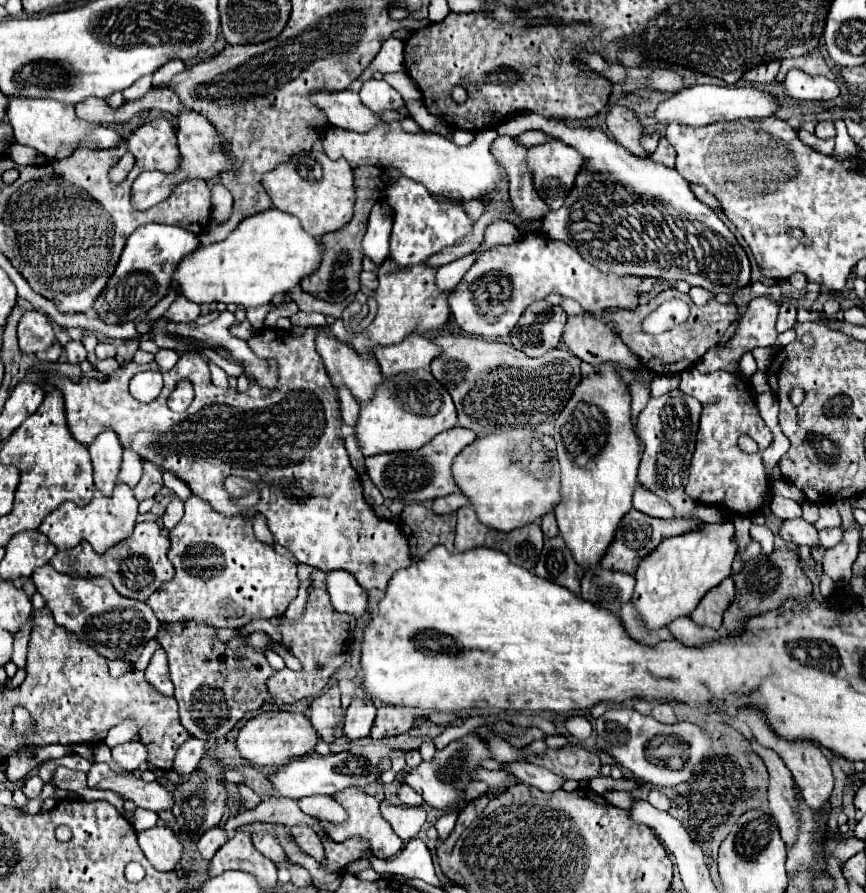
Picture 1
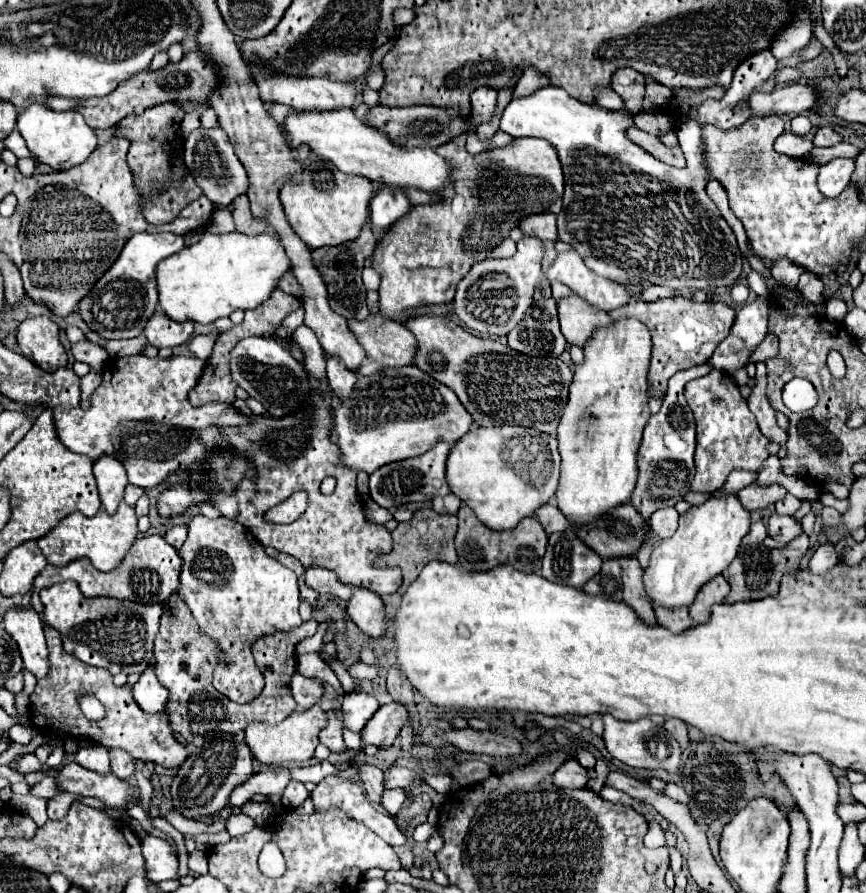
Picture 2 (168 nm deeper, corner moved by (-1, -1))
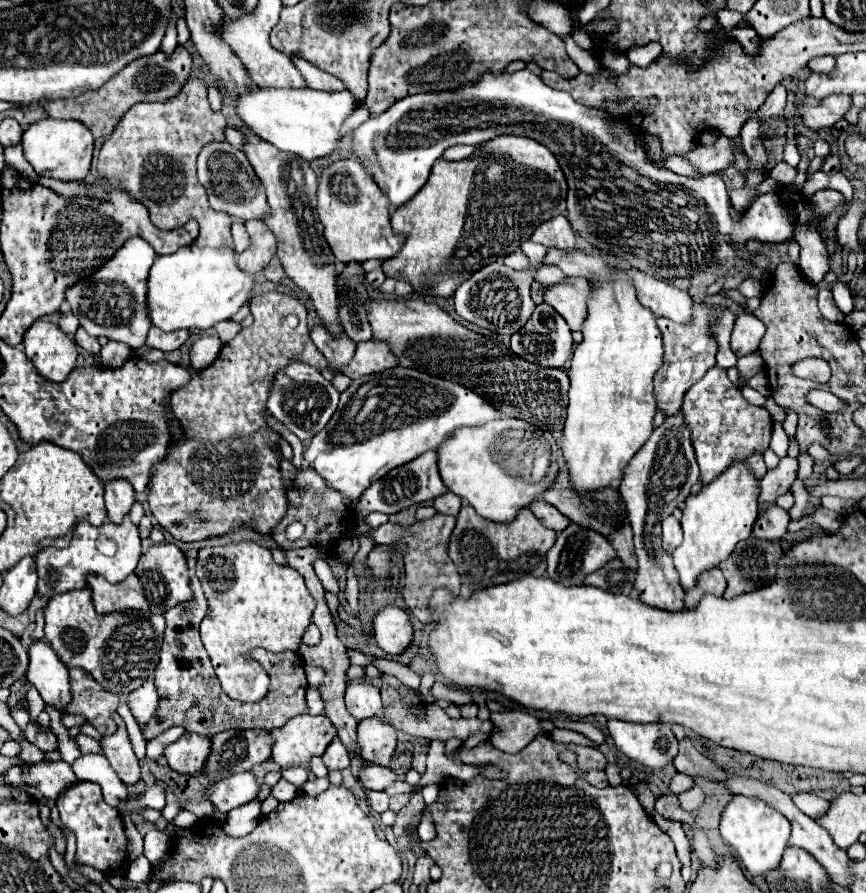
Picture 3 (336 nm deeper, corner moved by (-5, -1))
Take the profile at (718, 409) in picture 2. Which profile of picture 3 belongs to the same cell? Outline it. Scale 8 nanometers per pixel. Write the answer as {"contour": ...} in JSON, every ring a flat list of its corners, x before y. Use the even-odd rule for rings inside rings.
{"contour":[[713,366,711,370,707,370,707,374,703,376,703,380,699,380,699,384,693,384,683,398,683,414,687,420,687,426,691,428,691,440,693,440,693,448,697,454,697,462,701,468,701,484,709,484,713,482,717,476,721,476,733,462,741,462,751,454,763,454,769,446,771,440,771,430,773,430,773,422,771,416,767,414,765,408,761,406,753,406,749,404,743,396,741,390,727,378,727,372,719,366]]}

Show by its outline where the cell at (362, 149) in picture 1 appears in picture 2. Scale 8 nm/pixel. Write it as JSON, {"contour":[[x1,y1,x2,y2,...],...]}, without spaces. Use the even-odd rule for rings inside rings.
{"contour":[[293,108,287,114,283,132,287,132,293,148,307,146,317,156,333,162,345,174,359,174,373,182,383,182,389,186,437,190,453,174,447,162,439,154,435,154,435,150,395,146,381,130,363,124,351,108,335,108,331,112]]}

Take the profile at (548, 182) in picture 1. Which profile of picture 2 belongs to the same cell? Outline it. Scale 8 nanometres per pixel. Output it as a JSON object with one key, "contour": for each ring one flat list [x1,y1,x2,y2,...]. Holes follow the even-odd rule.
{"contour":[[455,138,439,146,435,152,439,152,439,156,447,156,447,160,451,160,451,164,459,168,459,180,455,180,455,184,447,184,447,188,439,188,437,192,439,202,413,206,411,212,403,220,397,220,391,228,387,228,387,232,379,240,373,252,373,268,381,276,379,304,381,304,381,314,385,318,393,318,397,312,413,308,413,306,453,302,455,286,471,270,471,266,485,260,491,248,495,248,499,240,509,238,511,228,515,228,515,216,523,218,529,214,543,214,543,212,559,214,561,212,563,170,561,170,555,148,545,140,515,138,505,148,493,148,489,152,473,156,465,150,465,142,461,138],[505,216,511,218,507,220,507,224,503,224]]}

